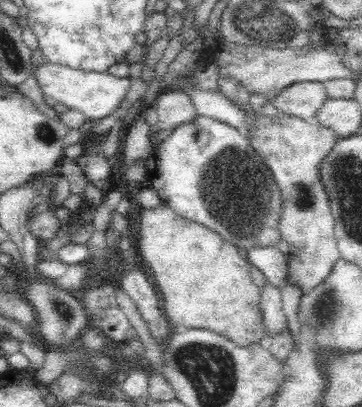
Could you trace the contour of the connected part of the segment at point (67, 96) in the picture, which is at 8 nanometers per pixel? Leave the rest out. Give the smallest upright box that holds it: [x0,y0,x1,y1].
[36,62,130,122]

